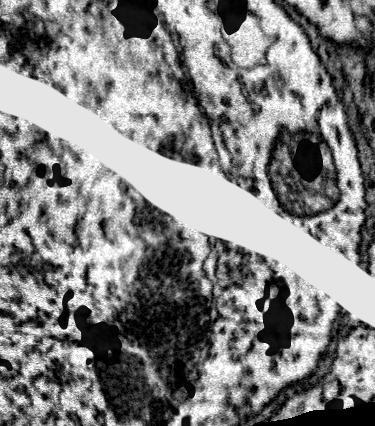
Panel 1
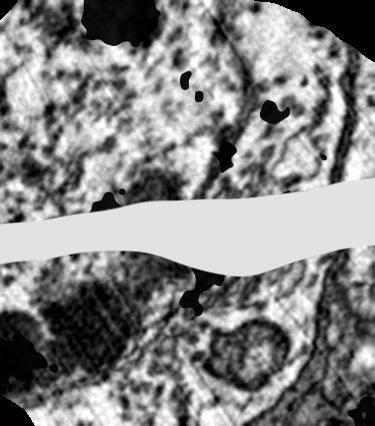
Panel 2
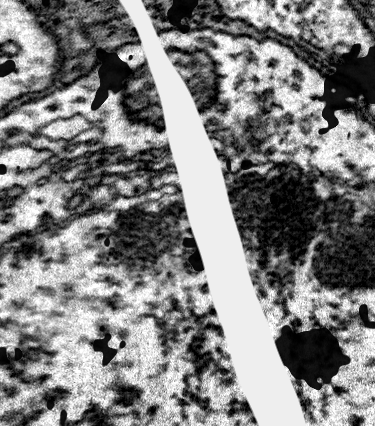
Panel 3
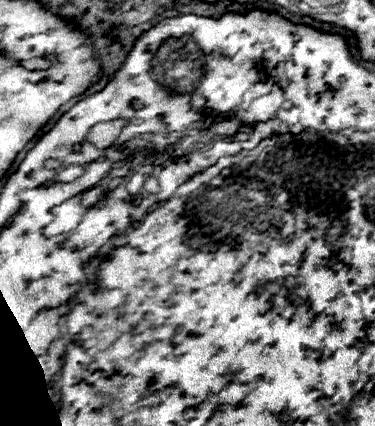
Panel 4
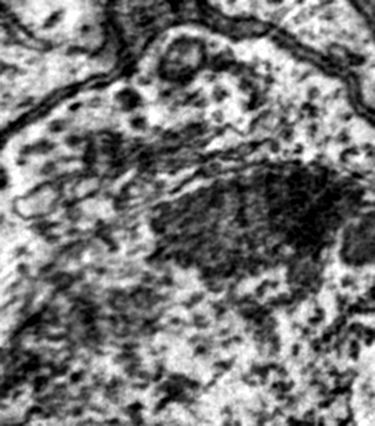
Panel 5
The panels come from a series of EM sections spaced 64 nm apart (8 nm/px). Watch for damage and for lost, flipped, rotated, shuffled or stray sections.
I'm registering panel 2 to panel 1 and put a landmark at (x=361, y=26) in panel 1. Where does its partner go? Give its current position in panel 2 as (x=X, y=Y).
(x=373, y=289)

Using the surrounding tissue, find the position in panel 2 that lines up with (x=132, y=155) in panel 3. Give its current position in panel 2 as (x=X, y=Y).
(x=225, y=312)

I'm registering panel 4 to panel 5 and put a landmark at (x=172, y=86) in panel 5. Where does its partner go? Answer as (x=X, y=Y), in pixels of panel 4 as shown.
(x=169, y=81)

